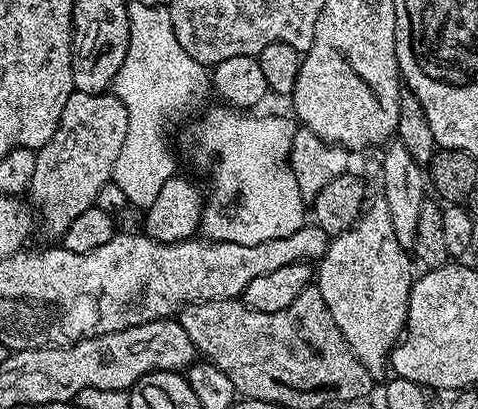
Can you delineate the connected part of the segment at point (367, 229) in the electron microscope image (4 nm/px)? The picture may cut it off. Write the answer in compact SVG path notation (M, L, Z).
M380 197L375 198L363 211L354 226L349 227L342 235L333 236L329 240L326 252L316 263L316 286L320 297L324 297L340 333L344 333L344 341L352 349L352 353L362 362L364 369L372 377L387 374L390 365L390 352L398 344L406 329L408 317L408 301L410 290L416 278L415 260L411 252L396 241L396 233L392 230L392 217L388 214L388 205Z

